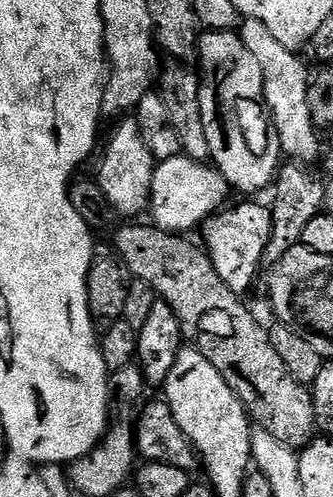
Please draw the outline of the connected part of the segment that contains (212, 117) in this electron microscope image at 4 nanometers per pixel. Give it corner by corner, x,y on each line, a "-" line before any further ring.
206,31
198,38
196,57
202,60
200,111
204,115
210,161
237,192
238,189
242,193
269,190
284,156
266,107
264,76
255,56
248,51
237,32

